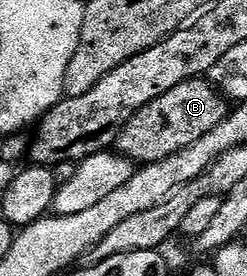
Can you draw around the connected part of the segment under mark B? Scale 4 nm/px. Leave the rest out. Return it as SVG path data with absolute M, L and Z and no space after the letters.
M210 79L186 80L181 86L173 86L169 94L161 94L161 98L153 98L121 130L115 140L114 147L119 155L134 160L136 165L161 162L161 158L169 158L169 154L177 154L177 150L185 150L185 146L193 146L197 138L205 138L209 130L213 130L227 117L229 101Z

